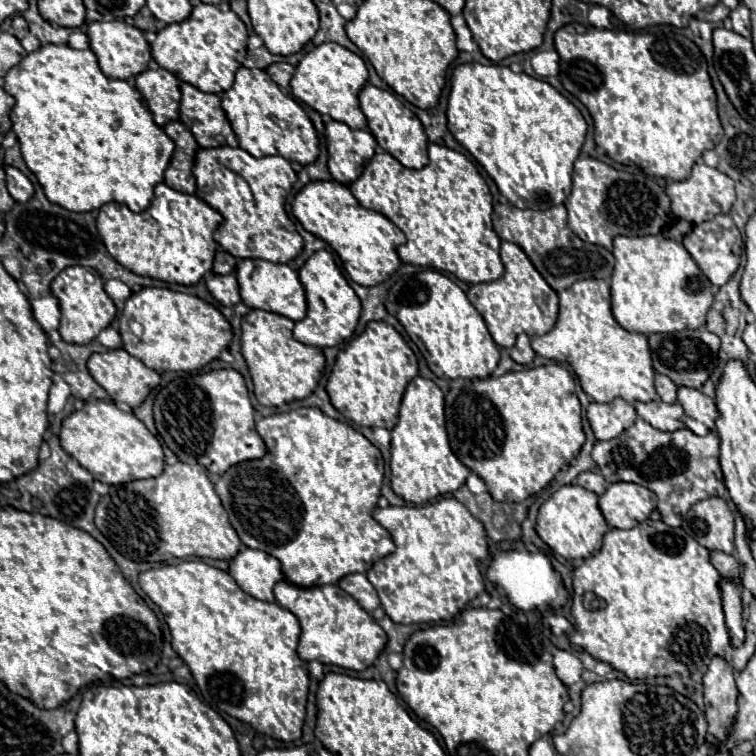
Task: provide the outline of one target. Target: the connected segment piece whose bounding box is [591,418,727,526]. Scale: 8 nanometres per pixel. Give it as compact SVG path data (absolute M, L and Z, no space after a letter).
M639 418L633 428L627 428L625 432L621 432L621 436L607 442L597 442L591 456L605 480L633 482L653 490L657 494L657 510L661 512L663 522L669 526L681 526L679 516L685 516L685 512L695 502L711 496L727 496L719 466L717 432L709 432L707 436L697 436L687 428L661 432Z

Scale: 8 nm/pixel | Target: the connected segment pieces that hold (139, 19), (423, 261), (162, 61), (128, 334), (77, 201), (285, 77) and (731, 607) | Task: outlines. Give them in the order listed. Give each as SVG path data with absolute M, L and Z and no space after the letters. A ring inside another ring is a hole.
M145 6L145 8L141 8L137 14L135 14L135 26L139 28L139 30L143 30L143 32L157 32L157 20L155 20L155 16L151 14L151 10Z
M429 144L429 164L421 170L411 170L379 150L349 190L363 208L381 212L403 230L407 242L397 252L405 264L453 274L469 284L493 282L505 274L499 256L501 238L491 224L493 198L489 186L465 154Z
M195 4L187 20L169 24L157 32L151 44L155 62L179 80L193 84L201 92L221 94L233 86L235 72L247 58L247 26L235 12L221 12L213 4Z
M143 288L141 292L131 294L121 314L119 332L123 336L123 348L155 372L197 372L209 362L217 360L233 340L233 328L229 320L215 306L201 300L199 296L169 288ZM131 320L143 326L141 336L133 334Z
M43 44L7 72L3 88L15 98L11 120L23 160L53 204L61 204L71 212L99 210L109 202L125 204L133 212L149 208L155 186L163 182L175 144L155 124L141 92L125 80L107 78L93 50L75 50L67 44Z
M287 62L271 64L271 66L267 68L267 74L279 84L281 92L285 92L287 96L291 94L291 86L289 86L289 82L291 82L291 78L293 78L293 74L295 74L295 66L291 66L291 64L287 64Z
M721 580L721 592L723 592L723 610L727 628L731 634L733 648L743 646L745 642L745 630L743 630L743 606L741 606L741 588L735 586L731 580Z

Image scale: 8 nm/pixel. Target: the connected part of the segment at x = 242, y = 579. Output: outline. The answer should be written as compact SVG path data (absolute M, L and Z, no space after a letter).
M243 546L241 552L229 562L229 574L243 592L265 602L275 602L273 588L279 580L283 580L281 562L277 558L247 546Z

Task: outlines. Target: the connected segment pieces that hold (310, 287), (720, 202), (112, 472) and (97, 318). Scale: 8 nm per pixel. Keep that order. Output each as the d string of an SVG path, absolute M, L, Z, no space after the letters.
M327 250L315 252L305 262L305 266L299 270L299 280L307 292L307 316L303 320L295 322L293 336L299 342L309 344L309 346L317 346L317 348L339 346L345 340L349 340L353 336L359 316L361 316L361 300L353 292L353 288L347 284L333 254Z
M697 162L693 166L693 174L687 180L669 182L665 192L671 198L673 214L677 218L689 220L693 224L711 220L717 214L729 214L729 210L731 210L731 206L735 202L735 182L729 176L725 176L723 172L719 172L717 168L711 168L711 166L703 164L703 162Z
M103 400L85 402L83 410L77 410L63 420L59 438L61 438L63 450L71 454L85 470L89 470L95 480L105 484L115 486L115 484L127 484L139 478L155 478L165 468L165 454L159 440L147 430L147 426L133 412L123 412L113 402L103 402Z
M83 266L65 268L51 282L51 292L53 292L53 296L57 296L59 306L61 306L59 334L61 334L61 338L65 342L89 344L91 340L95 340L99 336L101 330L105 330L113 322L113 318L117 314L113 300L105 292L101 276L95 270L91 270L91 268L83 268Z

